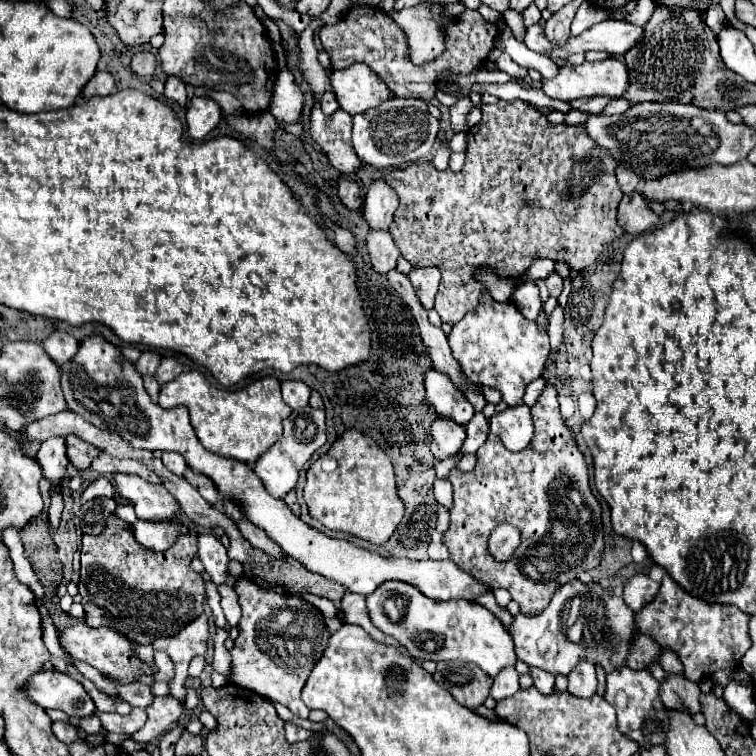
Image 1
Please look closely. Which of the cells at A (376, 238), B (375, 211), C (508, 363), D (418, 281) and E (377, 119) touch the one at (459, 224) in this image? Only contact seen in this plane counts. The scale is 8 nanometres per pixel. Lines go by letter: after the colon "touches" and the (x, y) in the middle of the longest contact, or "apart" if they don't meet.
A: touches (394, 242)
B: touches (398, 199)
C: touches (473, 309)
D: touches (439, 281)
E: touches (400, 167)

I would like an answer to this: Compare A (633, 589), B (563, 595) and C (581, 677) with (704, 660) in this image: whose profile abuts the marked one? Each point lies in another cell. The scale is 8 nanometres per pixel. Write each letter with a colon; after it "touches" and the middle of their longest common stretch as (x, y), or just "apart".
A: touches (650, 600)
B: touches (636, 623)
C: apart

